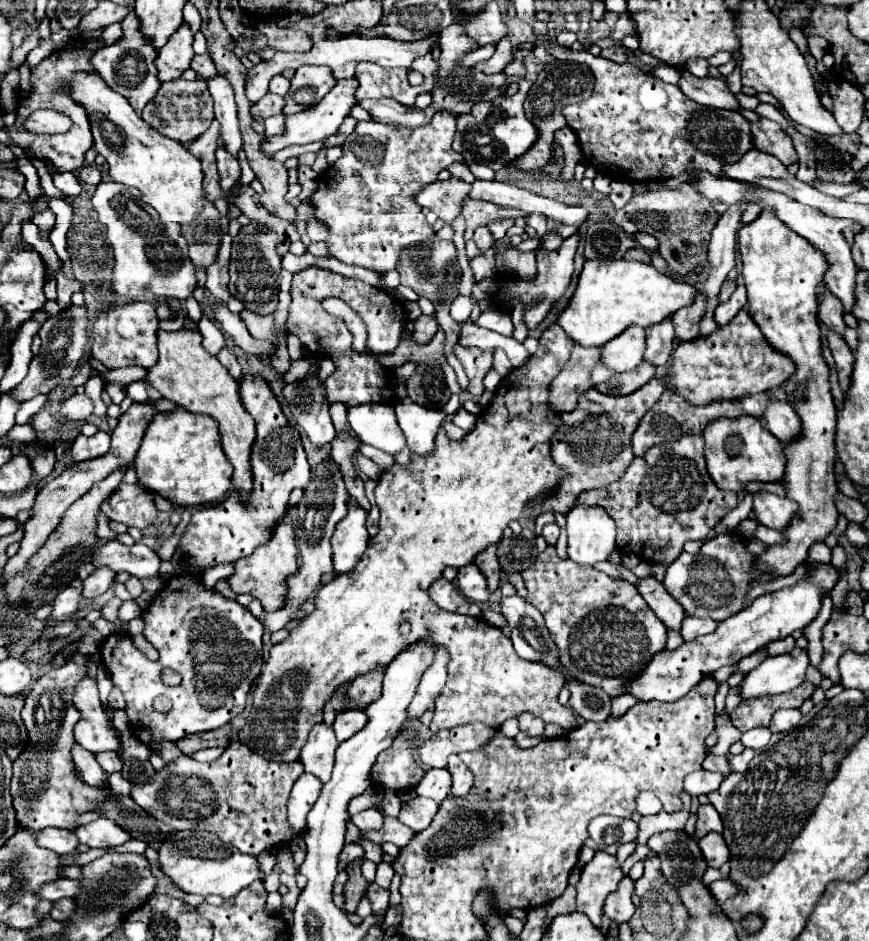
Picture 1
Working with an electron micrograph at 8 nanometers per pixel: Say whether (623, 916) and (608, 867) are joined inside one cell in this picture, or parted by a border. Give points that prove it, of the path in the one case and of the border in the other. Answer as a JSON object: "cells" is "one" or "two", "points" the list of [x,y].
{"cells":"two","points":[[603,915],[605,900],[608,898],[609,894],[612,894],[614,891],[616,891],[616,889],[619,887],[620,881],[626,875]]}

